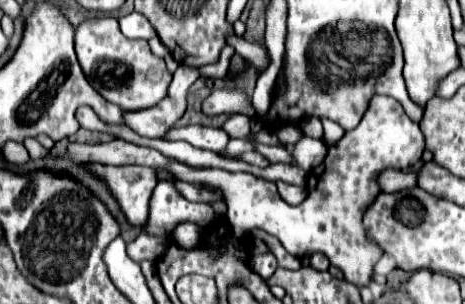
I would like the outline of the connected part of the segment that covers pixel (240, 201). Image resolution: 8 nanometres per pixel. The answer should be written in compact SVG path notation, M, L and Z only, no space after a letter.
M373 96L359 126L355 130L345 132L345 136L335 146L329 146L329 152L321 170L317 170L315 176L309 176L311 180L307 180L307 200L301 202L299 206L289 206L280 197L274 182L255 178L245 172L187 166L175 158L163 156L155 148L137 146L121 138L113 138L111 142L95 142L95 144L67 140L65 144L65 154L75 164L85 164L87 160L101 162L101 164L143 164L143 166L167 170L177 180L205 182L205 184L219 186L227 198L225 216L237 240L245 240L257 228L279 238L283 248L297 258L305 256L307 252L309 254L323 252L331 260L331 264L335 264L343 272L345 280L359 288L371 284L373 268L383 254L383 250L379 250L375 242L365 238L363 222L361 222L365 208L381 192L375 178L381 170L389 166L407 170L409 166L421 160L423 150L425 150L425 138L419 130L419 124L415 124L403 112L399 102L387 96Z

